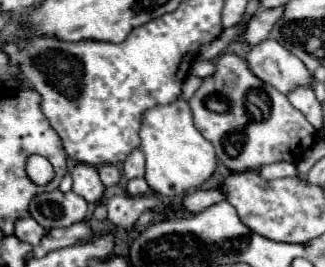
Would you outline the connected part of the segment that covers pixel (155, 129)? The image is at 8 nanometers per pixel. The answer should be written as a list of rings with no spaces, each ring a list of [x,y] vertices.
[[[179,98],[167,106],[155,106],[145,112],[141,124],[141,150],[147,160],[145,180],[149,188],[163,198],[181,198],[183,194],[205,184],[217,168],[217,158],[211,142],[207,142],[193,126],[189,104]]]

